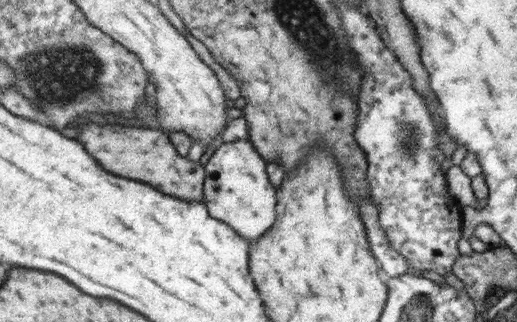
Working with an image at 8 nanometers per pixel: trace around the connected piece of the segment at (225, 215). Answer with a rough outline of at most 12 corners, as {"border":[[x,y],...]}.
{"border":[[248,139],[205,168],[208,213],[249,240],[275,222],[276,188]]}

